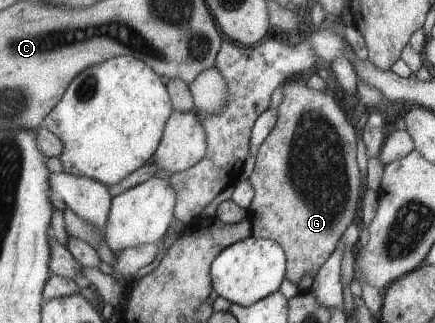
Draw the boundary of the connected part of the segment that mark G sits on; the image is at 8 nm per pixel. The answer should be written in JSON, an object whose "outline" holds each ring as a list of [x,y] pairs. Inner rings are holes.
{"outline":[[[290,80],[289,83],[283,84],[282,88],[283,99],[277,108],[278,119],[256,154],[254,171],[249,178],[250,184],[255,190],[255,198],[248,210],[248,217],[252,220],[252,234],[255,237],[270,238],[280,243],[282,248],[285,249],[285,255],[288,257],[288,274],[285,278],[298,285],[305,274],[312,273],[315,276],[320,266],[336,250],[346,228],[355,221],[356,206],[358,206],[358,198],[360,198],[360,170],[358,170],[358,162],[356,162],[356,144],[358,144],[356,140],[358,140],[358,136],[356,136],[354,128],[348,124],[345,110],[338,106],[338,102],[330,94],[326,94],[326,91],[310,90],[306,84],[300,84],[298,80]]]}

